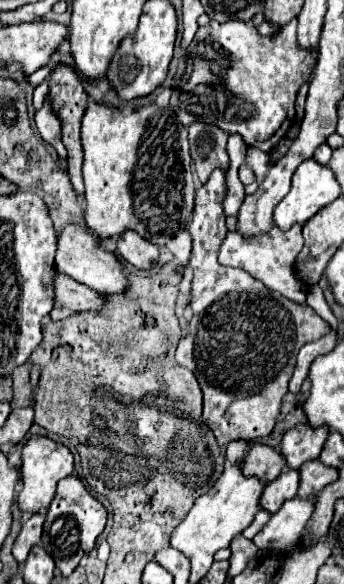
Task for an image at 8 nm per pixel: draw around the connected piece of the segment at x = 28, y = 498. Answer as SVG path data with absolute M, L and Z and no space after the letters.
M30 436L30 440L22 448L22 490L18 494L18 506L22 512L38 512L44 506L52 502L52 496L56 492L58 480L64 476L70 476L74 470L74 454L64 446L48 436Z

